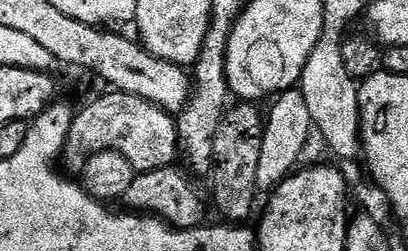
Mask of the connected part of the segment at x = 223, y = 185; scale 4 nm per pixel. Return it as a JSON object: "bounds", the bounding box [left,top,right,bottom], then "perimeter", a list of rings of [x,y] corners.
{"bounds":[211,101,265,224],"perimeter":[[[242,101],[241,106],[236,106],[236,104],[230,105],[228,109],[225,111],[225,115],[223,116],[223,120],[219,124],[219,132],[215,132],[215,160],[213,161],[213,172],[211,175],[211,181],[213,181],[213,194],[211,190],[211,198],[215,203],[215,210],[222,214],[222,219],[228,220],[233,224],[245,224],[250,220],[249,217],[253,214],[253,205],[257,202],[257,197],[259,197],[259,191],[257,189],[257,181],[259,180],[259,156],[261,155],[261,139],[265,136],[265,118],[263,117],[262,111],[261,114],[257,111],[258,107],[254,105],[252,102]]]}

